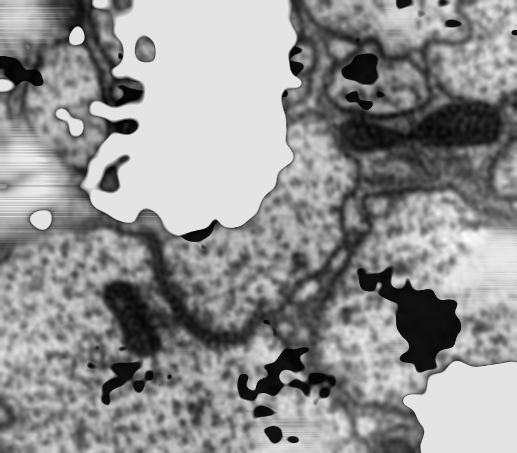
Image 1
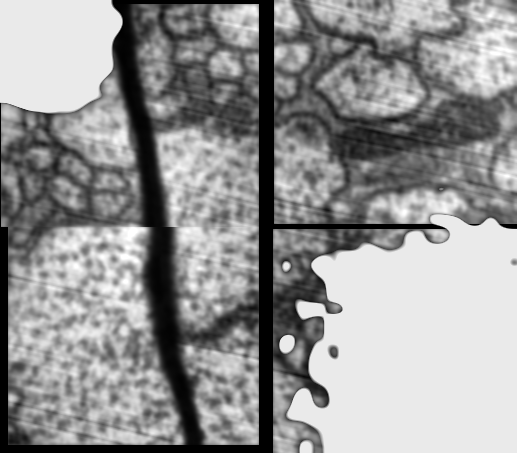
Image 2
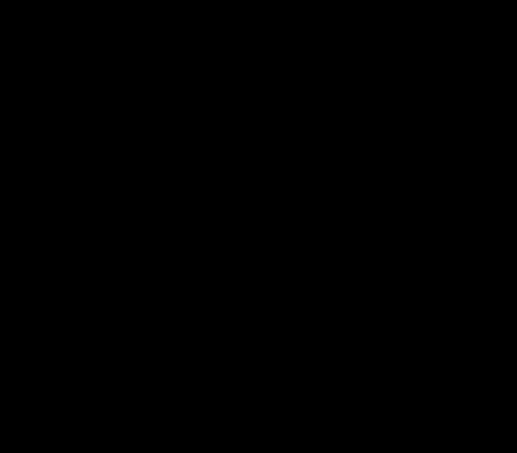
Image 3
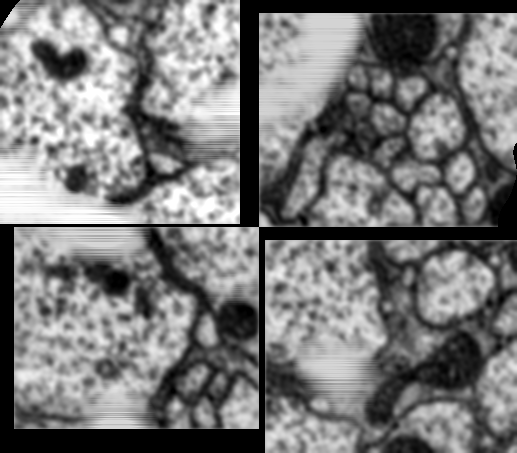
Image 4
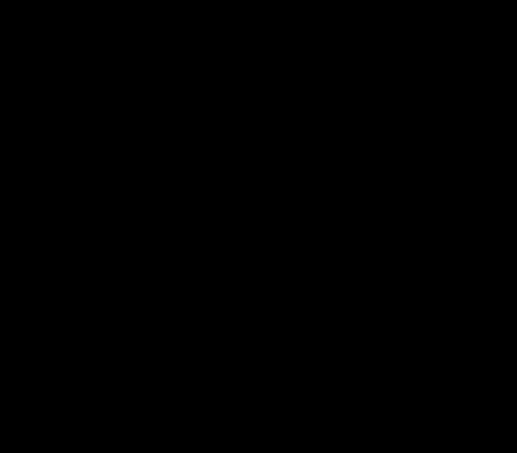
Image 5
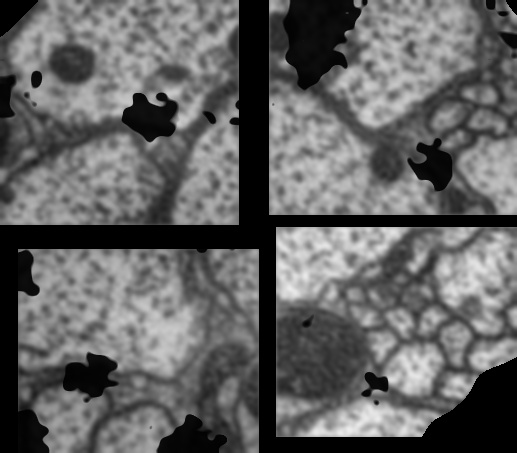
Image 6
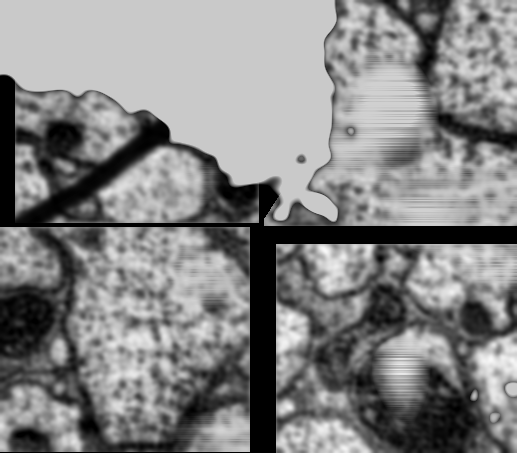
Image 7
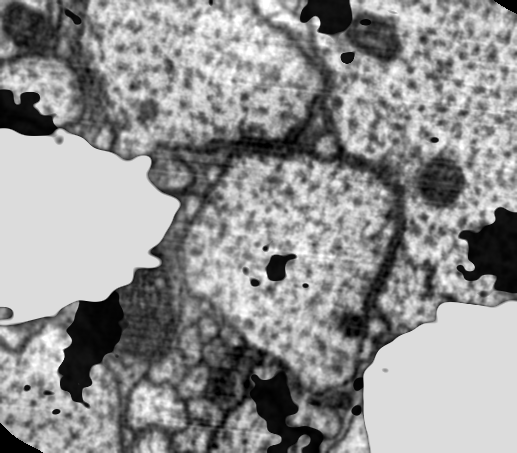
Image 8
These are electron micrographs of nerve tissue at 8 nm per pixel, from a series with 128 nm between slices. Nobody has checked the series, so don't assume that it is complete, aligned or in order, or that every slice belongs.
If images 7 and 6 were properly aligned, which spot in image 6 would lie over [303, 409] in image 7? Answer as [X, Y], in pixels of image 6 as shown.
[238, 311]

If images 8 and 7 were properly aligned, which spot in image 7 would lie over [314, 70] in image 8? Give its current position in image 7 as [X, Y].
[94, 429]

